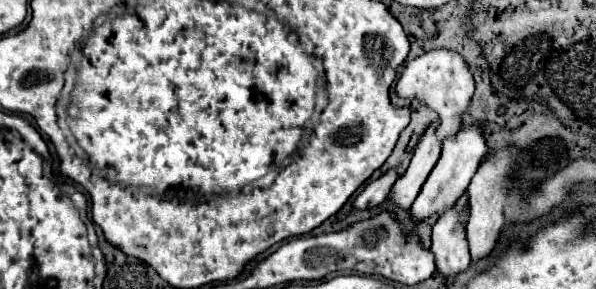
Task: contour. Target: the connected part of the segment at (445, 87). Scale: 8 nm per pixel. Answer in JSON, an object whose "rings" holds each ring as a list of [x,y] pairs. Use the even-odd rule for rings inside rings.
{"rings":[[[436,49],[436,51],[424,53],[422,57],[416,57],[414,61],[410,61],[404,67],[404,71],[394,87],[394,93],[400,99],[410,99],[410,101],[414,99],[414,101],[424,103],[426,107],[436,111],[442,117],[442,121],[452,119],[452,123],[456,123],[456,117],[460,113],[464,113],[466,107],[470,105],[470,99],[474,93],[474,79],[472,79],[468,65],[464,63],[464,59],[458,53],[446,51],[446,49]]]}

